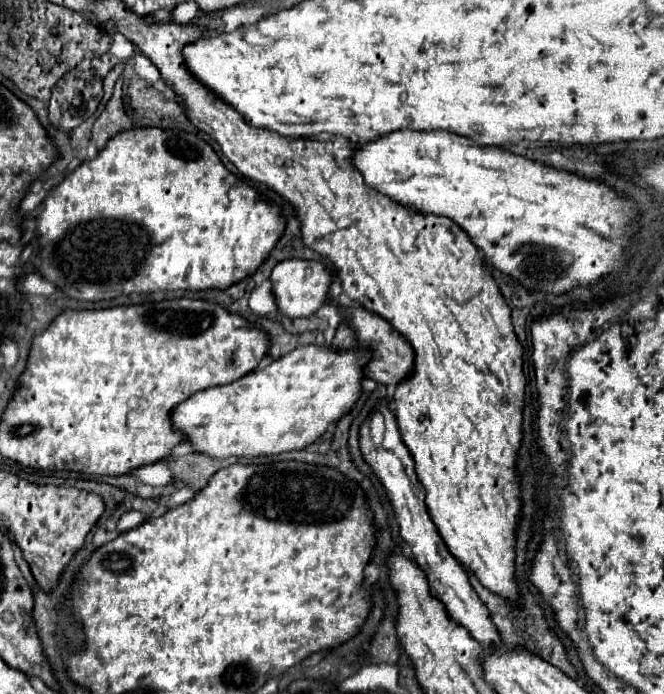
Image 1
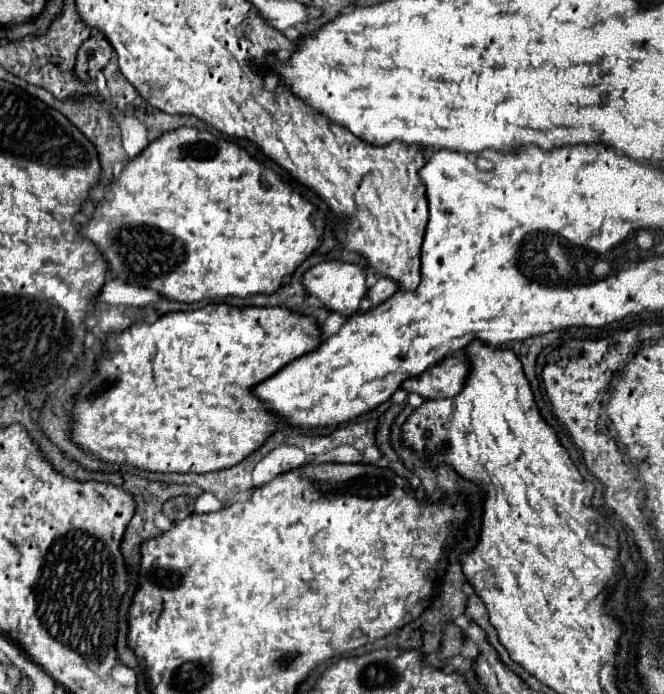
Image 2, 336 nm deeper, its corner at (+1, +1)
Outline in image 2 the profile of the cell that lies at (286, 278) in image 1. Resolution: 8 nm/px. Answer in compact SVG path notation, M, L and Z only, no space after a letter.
M320 262L304 272L302 286L308 294L316 296L330 312L350 316L358 310L366 294L364 270L348 262Z

